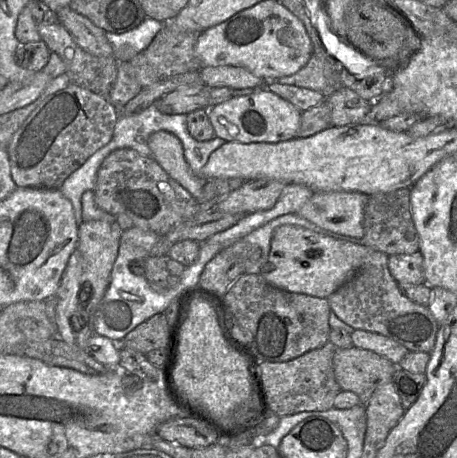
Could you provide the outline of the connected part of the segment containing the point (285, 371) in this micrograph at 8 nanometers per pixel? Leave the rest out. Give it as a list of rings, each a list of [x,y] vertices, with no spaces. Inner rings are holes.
[[[328,342],[321,348],[311,350],[287,362],[260,362],[259,371],[271,411],[283,417],[300,412],[327,411],[333,408],[335,398],[341,391],[333,367],[333,357],[336,351],[334,345]]]

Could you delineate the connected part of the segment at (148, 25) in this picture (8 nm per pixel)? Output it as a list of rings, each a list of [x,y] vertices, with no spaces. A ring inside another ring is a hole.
[[[146,17],[135,29],[124,33],[106,32],[105,35],[117,61],[129,62],[151,44],[163,25],[162,22]]]

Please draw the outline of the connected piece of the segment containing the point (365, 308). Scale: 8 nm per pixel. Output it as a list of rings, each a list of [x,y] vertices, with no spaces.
[[[372,251],[356,272],[327,298],[330,308],[343,322],[355,330],[365,330],[387,336],[405,346],[410,352],[431,353],[439,325],[428,307],[409,300],[401,293],[399,284],[389,271],[388,257],[383,252]]]

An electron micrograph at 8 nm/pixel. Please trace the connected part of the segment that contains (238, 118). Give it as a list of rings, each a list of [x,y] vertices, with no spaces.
[[[260,88],[248,95],[233,95],[229,100],[207,107],[208,117],[215,135],[226,142],[278,143],[298,137],[302,112],[287,100],[267,88]]]

